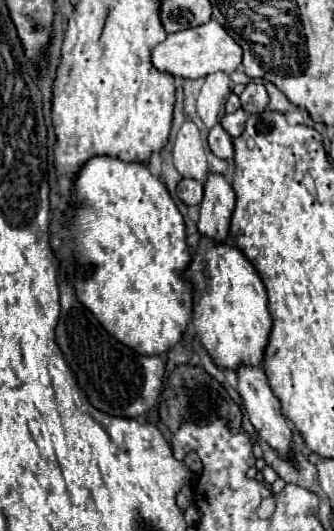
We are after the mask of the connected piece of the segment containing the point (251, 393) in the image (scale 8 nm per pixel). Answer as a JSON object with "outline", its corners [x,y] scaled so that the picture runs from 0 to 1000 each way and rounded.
{"outline":[[[725,685],[725,689],[707,693],[707,712],[713,712],[713,738],[719,738],[725,753],[731,753],[731,768],[737,768],[743,783],[749,783],[754,802],[778,817],[778,825],[790,825],[844,859],[868,859],[874,855],[874,810],[862,802],[862,791],[838,776],[838,753],[820,746],[784,689],[737,689],[737,685]]]}

